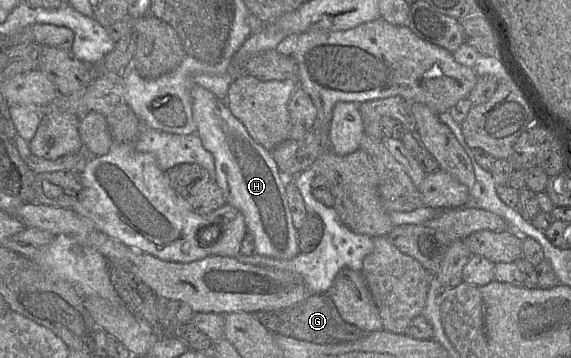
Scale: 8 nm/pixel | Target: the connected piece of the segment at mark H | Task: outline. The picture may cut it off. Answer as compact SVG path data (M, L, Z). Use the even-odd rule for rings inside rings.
M195 84L191 89L192 116L196 134L215 162L216 182L227 204L238 209L245 218L247 232L254 238L255 253L290 260L300 253L297 229L288 206L285 177L279 171L270 151L255 142L245 126L235 118L225 101Z

